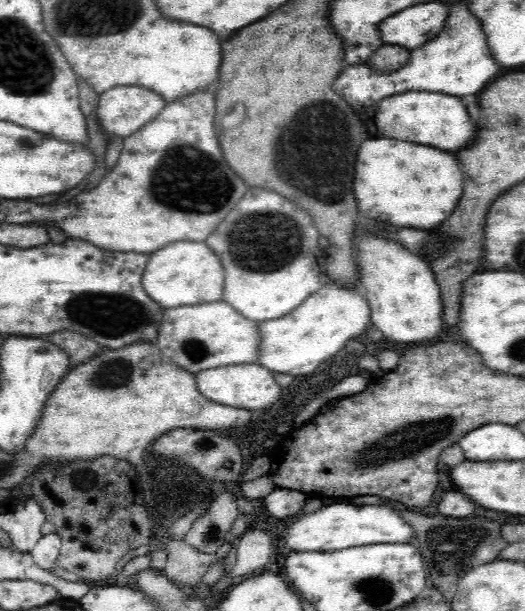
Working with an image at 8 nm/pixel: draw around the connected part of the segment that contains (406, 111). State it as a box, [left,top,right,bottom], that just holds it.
[363,91,475,151]

